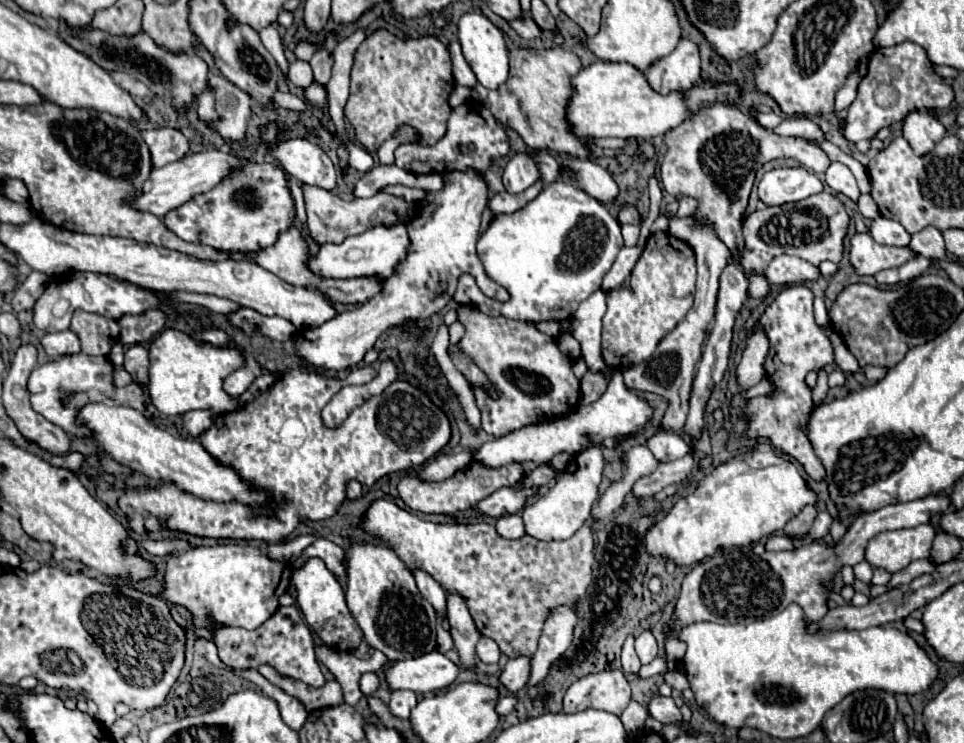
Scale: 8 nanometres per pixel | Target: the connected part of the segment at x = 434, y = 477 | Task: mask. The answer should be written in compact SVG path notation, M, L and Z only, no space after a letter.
M458 452L452 456L440 454L434 460L430 460L426 466L416 470L414 476L418 480L426 480L426 482L440 482L440 480L454 476L454 472L462 470L464 466L468 466L470 460L472 460L472 454L468 454L468 452Z

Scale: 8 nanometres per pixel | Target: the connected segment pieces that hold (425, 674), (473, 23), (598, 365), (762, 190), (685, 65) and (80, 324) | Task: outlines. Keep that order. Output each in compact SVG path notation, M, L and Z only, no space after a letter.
M438 650L424 654L412 660L392 662L384 668L388 688L412 690L412 692L432 692L450 686L456 676L458 668Z
M466 12L458 22L458 40L462 44L462 52L478 82L486 88L498 88L508 80L508 48L500 28L496 28L482 12Z
M598 290L588 300L584 300L576 310L576 314L570 318L572 336L582 346L582 360L586 362L588 370L594 374L606 368L606 362L602 360L602 348L600 348L604 312L606 312L606 294Z
M774 168L760 180L758 194L766 206L782 206L822 192L822 182L806 168Z
M682 38L674 52L648 68L646 80L654 92L662 92L664 96L670 92L690 90L700 80L698 46Z
M82 310L74 312L70 330L80 338L82 352L92 356L108 356L110 348L120 338L120 324L116 320Z

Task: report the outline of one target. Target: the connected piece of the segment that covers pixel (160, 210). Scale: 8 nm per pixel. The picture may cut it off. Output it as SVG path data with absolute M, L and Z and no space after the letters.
M208 150L208 152L184 156L182 160L176 160L172 164L166 164L162 168L152 170L146 184L142 186L142 190L136 196L132 196L130 200L126 200L126 204L130 204L132 208L138 208L140 212L164 216L166 212L188 202L192 196L208 192L212 186L216 186L232 170L232 166L240 166L240 164L242 164L240 156L232 156L232 154L226 154L220 150Z

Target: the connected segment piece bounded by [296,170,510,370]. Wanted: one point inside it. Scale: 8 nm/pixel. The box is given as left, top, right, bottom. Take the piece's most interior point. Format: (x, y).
(443, 236)

